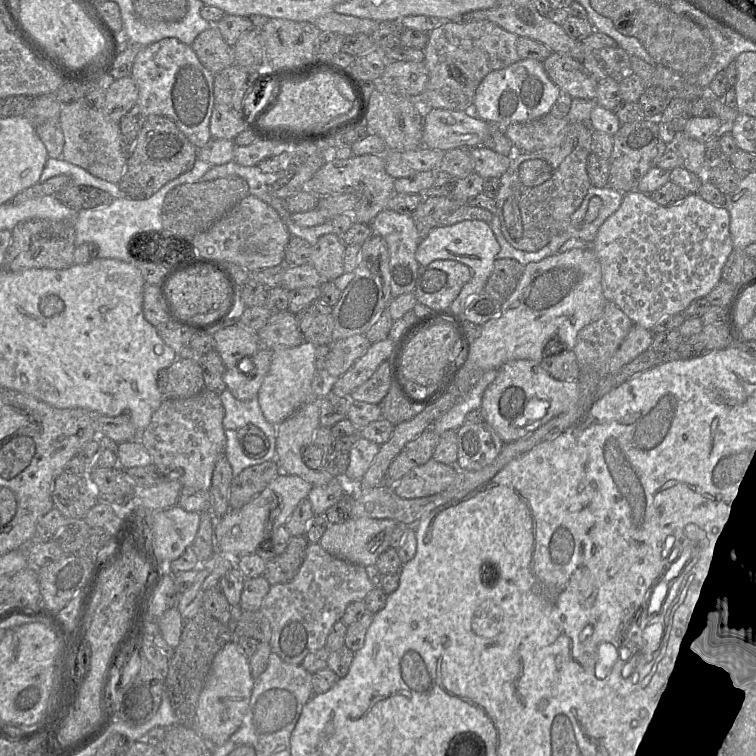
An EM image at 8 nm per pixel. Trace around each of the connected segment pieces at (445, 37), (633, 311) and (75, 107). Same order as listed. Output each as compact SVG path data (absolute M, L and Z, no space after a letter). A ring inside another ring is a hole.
M486 21L453 22L442 24L429 33L424 48L425 64L429 71L427 87L421 95L421 107L473 112L475 92L490 72L518 62L518 36L497 24Z
M637 190L624 194L619 209L602 224L589 246L601 266L605 298L616 304L634 324L648 330L655 330L661 320L682 313L692 301L706 297L722 280L722 269L734 249L726 207L717 207L697 193L690 193L680 203L661 206L650 195Z
M85 102L61 104L59 122L64 136L61 159L87 170L98 178L118 183L127 162L119 122L106 118L102 110L91 108Z

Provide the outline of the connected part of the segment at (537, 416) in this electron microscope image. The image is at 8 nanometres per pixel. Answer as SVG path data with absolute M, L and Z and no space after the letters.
M513 360L496 370L496 378L482 396L481 413L487 422L507 444L526 437L552 418L567 412L579 400L577 381L560 381L546 372L540 363Z

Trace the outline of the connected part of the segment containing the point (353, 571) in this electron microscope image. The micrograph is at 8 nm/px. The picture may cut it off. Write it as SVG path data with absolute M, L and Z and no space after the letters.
M319 543L309 544L304 561L294 579L289 583L271 585L262 601L260 611L268 619L272 630L269 642L272 652L286 663L301 665L309 653L325 647L331 628L334 623L340 621L347 606L355 601L363 601L373 588L364 566L330 555Z

